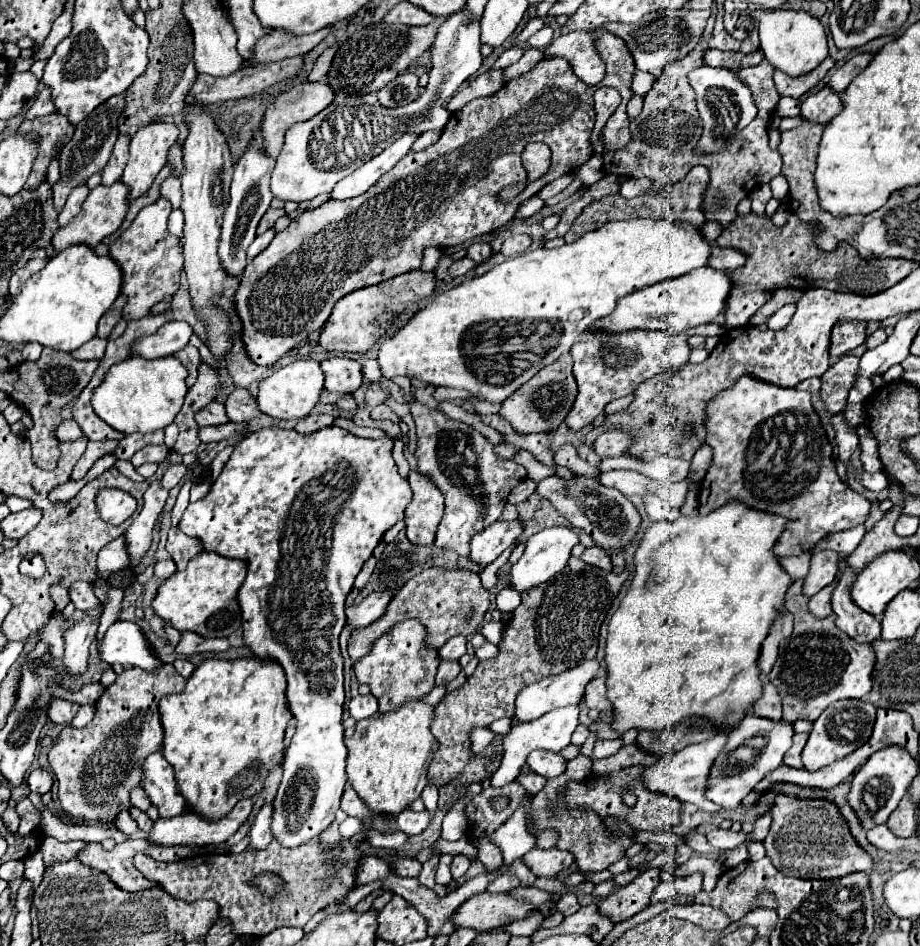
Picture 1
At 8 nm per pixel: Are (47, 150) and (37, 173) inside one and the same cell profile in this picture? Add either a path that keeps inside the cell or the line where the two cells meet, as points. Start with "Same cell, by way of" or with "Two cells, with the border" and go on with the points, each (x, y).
Same cell, by way of (41, 161)

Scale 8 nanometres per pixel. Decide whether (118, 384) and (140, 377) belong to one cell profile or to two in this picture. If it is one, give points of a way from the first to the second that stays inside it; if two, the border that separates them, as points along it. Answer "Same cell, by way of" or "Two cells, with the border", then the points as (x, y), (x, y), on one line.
Same cell, by way of (129, 379)

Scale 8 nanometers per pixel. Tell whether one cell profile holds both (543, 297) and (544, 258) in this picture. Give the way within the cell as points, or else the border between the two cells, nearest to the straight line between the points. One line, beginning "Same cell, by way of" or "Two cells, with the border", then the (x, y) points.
Same cell, by way of (543, 278)

